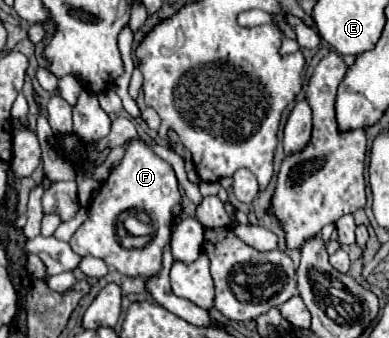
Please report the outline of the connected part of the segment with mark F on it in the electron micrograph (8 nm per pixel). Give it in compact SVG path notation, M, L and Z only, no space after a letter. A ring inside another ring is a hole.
M132 140L122 162L110 174L110 178L102 184L98 196L90 204L90 218L74 232L70 238L70 246L80 256L94 256L108 264L108 268L116 268L120 274L140 278L140 276L154 276L162 268L162 252L164 246L170 244L172 224L174 218L182 210L182 196L178 190L178 180L174 168L156 156L144 142ZM124 210L144 210L152 220L152 240L136 250L124 248L116 236L116 220Z

